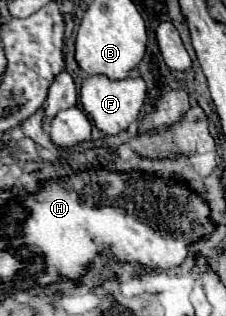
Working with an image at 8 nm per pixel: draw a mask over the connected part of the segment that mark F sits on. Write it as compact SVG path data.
M91 74L83 78L79 94L81 94L85 112L91 116L91 120L103 134L117 134L121 130L127 130L135 122L147 98L145 80L139 74L131 74L129 78L123 78L123 80L111 80L111 78L105 78L105 74Z

